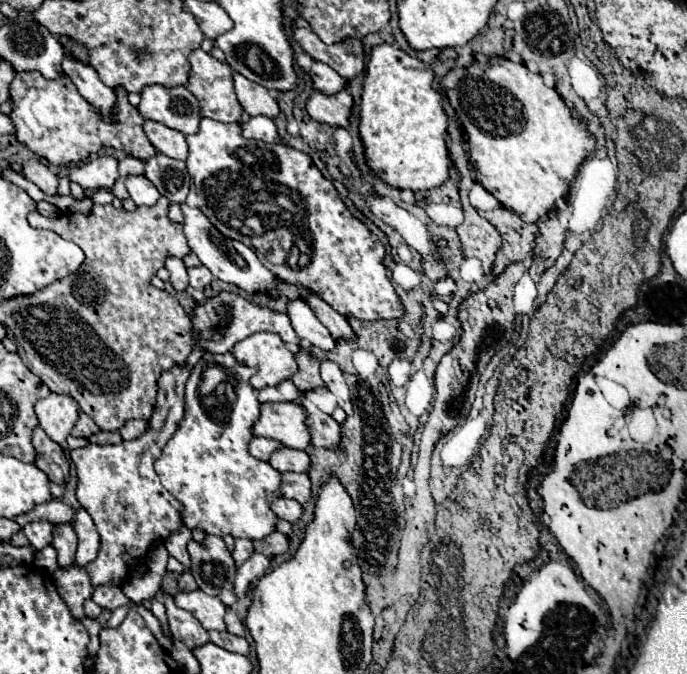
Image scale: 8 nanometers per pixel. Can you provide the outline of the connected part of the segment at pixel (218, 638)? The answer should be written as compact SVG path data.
M212 630L212 632L210 632L210 640L212 640L216 646L220 646L220 648L224 648L224 650L228 650L228 652L236 652L236 654L244 654L244 656L248 654L248 642L246 642L244 638L240 638L240 636Z

